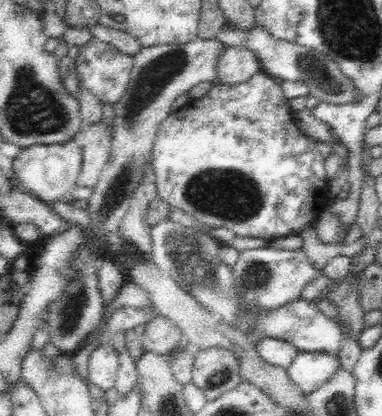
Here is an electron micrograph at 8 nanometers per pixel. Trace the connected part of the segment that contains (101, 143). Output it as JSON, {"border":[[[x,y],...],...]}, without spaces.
{"border":[[[102,121],[82,127],[82,129],[85,135],[82,148],[83,163],[76,186],[92,189],[97,184],[102,169],[109,161],[112,136],[111,130]]]}

